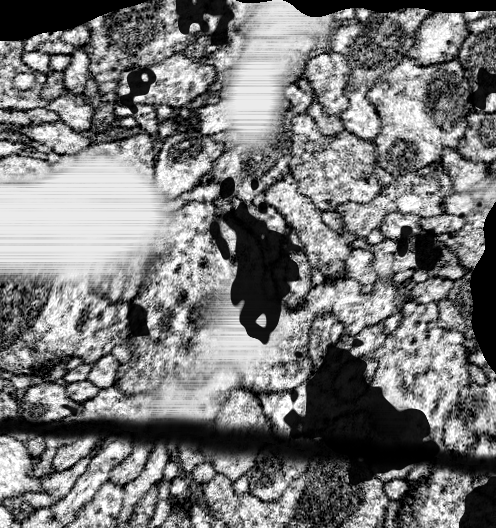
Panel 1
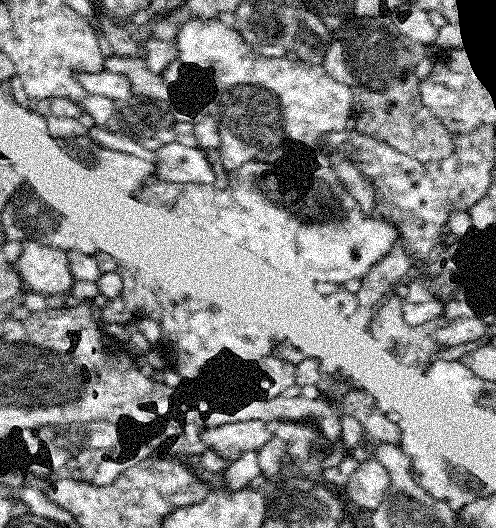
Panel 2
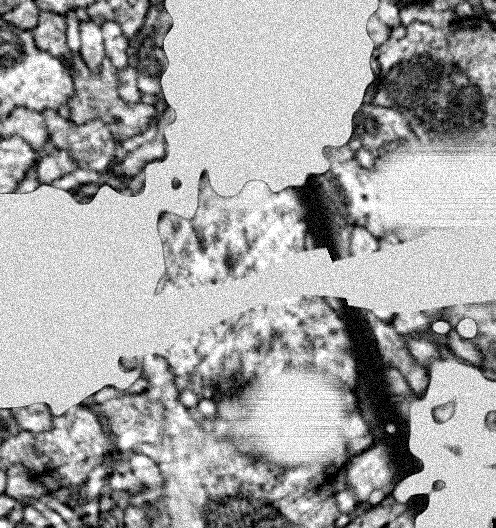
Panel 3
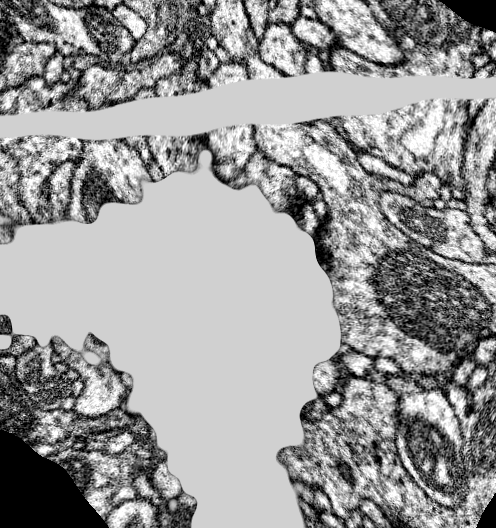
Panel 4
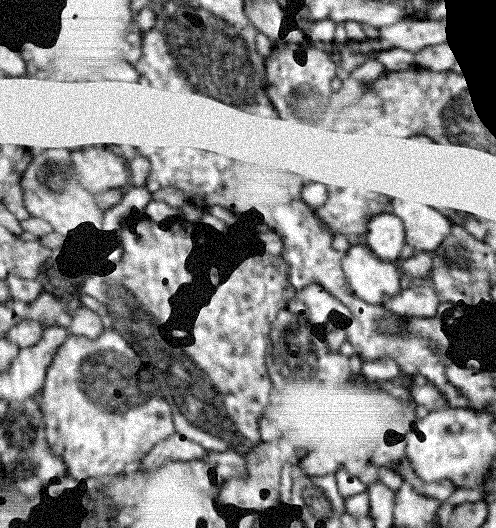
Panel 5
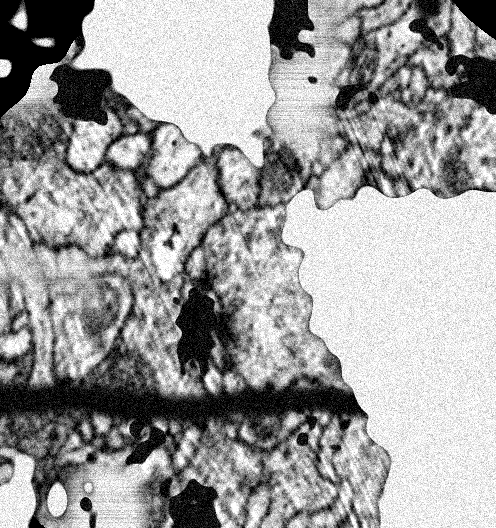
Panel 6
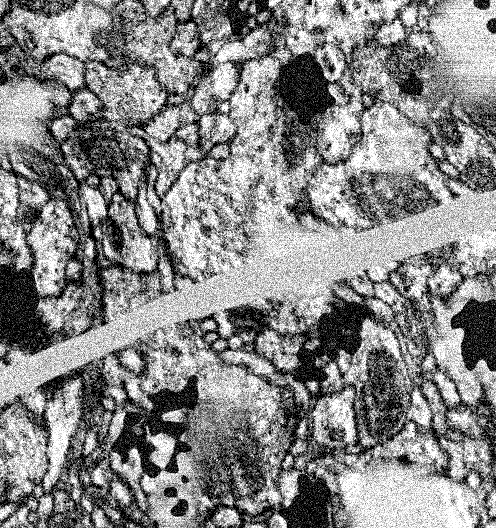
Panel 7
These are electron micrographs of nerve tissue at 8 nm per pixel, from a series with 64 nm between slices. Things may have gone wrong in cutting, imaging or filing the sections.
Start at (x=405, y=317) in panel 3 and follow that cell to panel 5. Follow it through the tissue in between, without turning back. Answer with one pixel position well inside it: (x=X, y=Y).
(x=1, y=318)

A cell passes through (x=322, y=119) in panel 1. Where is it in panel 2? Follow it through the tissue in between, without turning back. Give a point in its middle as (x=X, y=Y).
(x=352, y=428)

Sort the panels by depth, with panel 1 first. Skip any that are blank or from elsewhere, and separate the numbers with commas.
1, 7, 3, 2, 4, 6, 5

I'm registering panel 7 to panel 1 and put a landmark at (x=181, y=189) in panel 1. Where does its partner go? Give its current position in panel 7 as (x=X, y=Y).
(x=152, y=243)

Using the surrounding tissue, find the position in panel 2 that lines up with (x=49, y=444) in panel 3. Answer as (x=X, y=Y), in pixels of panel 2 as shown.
(x=144, y=523)

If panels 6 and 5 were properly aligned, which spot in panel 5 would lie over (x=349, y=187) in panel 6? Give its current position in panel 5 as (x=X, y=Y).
(x=241, y=414)

